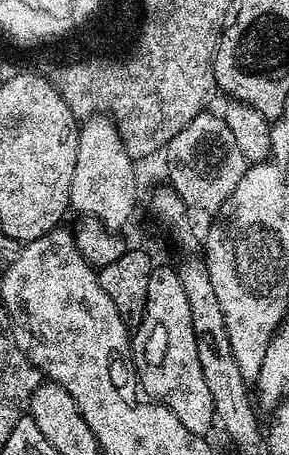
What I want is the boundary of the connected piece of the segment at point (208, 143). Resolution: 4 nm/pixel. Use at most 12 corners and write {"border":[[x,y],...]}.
{"border":[[206,110],[163,150],[188,209],[216,213],[249,165]]}

